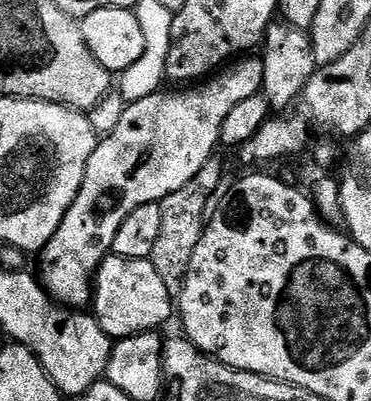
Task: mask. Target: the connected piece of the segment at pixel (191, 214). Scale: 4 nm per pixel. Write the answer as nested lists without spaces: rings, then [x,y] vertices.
[[[214,156],[208,159],[205,166],[185,186],[181,186],[180,190],[174,191],[159,202],[161,206],[160,235],[153,246],[151,261],[172,298],[179,296],[183,280],[187,276],[193,251],[205,227],[205,219],[211,204],[209,200],[216,191],[216,194],[220,191],[219,186],[223,180],[223,162],[220,158]]]

